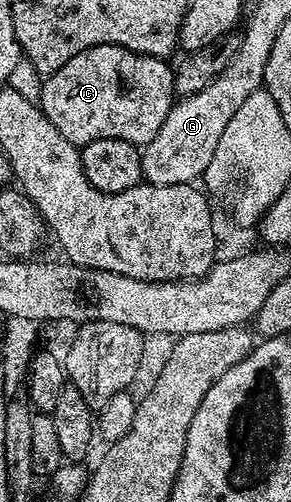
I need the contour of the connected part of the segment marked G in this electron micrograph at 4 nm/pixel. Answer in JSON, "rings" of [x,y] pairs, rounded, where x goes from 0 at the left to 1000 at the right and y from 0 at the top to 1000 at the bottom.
{"rings":[[[780,124],[773,139],[711,173],[670,189],[615,195],[584,215],[564,249],[550,249],[550,265],[485,295],[485,355],[522,369],[663,367],[715,337],[715,321],[729,321],[729,305],[742,305],[742,289],[756,289],[756,273],[770,273],[770,257],[784,241],[797,241],[811,217],[900,171],[887,141],[845,149],[845,141],[818,141],[818,133]]]}

